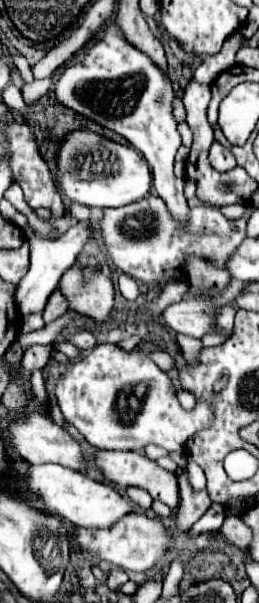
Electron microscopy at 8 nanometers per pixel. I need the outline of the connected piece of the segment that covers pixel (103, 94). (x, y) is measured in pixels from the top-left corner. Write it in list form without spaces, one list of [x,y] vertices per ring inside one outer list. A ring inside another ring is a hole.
[[[107,22],[95,40],[97,42],[91,42],[77,52],[73,64],[61,72],[55,88],[57,100],[63,106],[69,106],[75,112],[127,138],[151,166],[153,188],[167,204],[169,214],[175,218],[175,222],[187,226],[189,206],[183,196],[185,180],[173,174],[173,158],[181,146],[181,136],[171,114],[171,104],[175,98],[171,80],[163,76],[149,56],[133,48],[123,38],[115,22]]]

